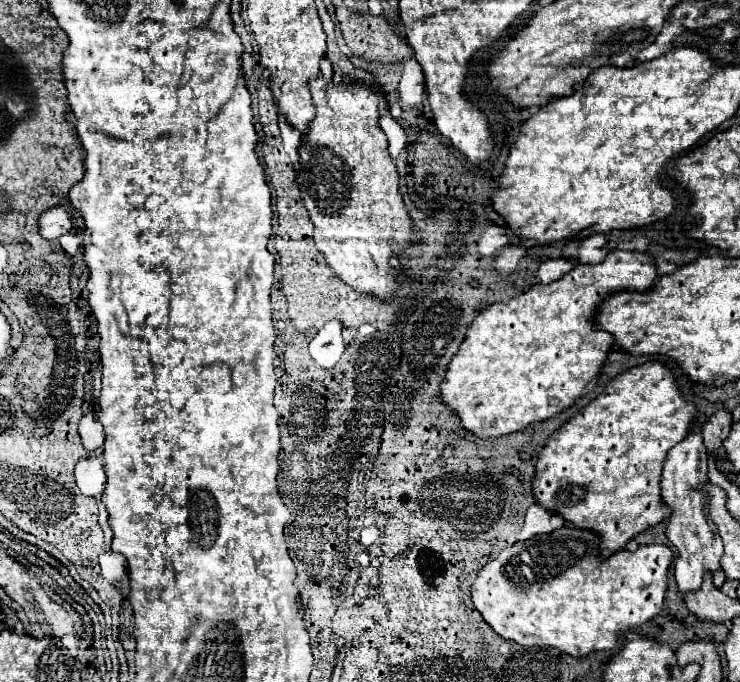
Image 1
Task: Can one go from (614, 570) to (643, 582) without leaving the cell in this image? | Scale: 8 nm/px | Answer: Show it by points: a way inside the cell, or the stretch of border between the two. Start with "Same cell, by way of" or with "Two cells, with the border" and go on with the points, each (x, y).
Same cell, by way of (631, 573)

